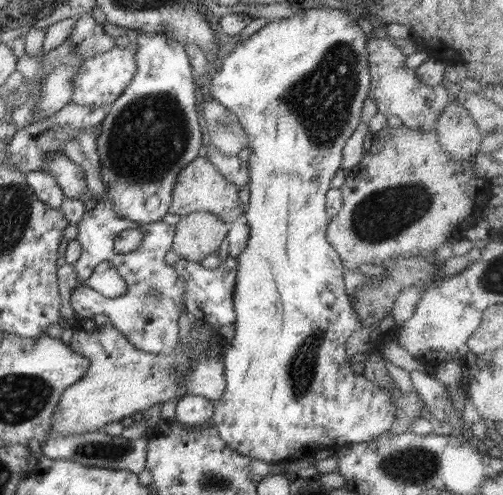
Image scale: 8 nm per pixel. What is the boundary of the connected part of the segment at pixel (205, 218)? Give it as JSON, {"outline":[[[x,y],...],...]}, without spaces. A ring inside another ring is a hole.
{"outline":[[[192,212],[181,217],[176,228],[172,250],[181,259],[200,262],[209,254],[218,254],[229,224],[210,212]]]}

